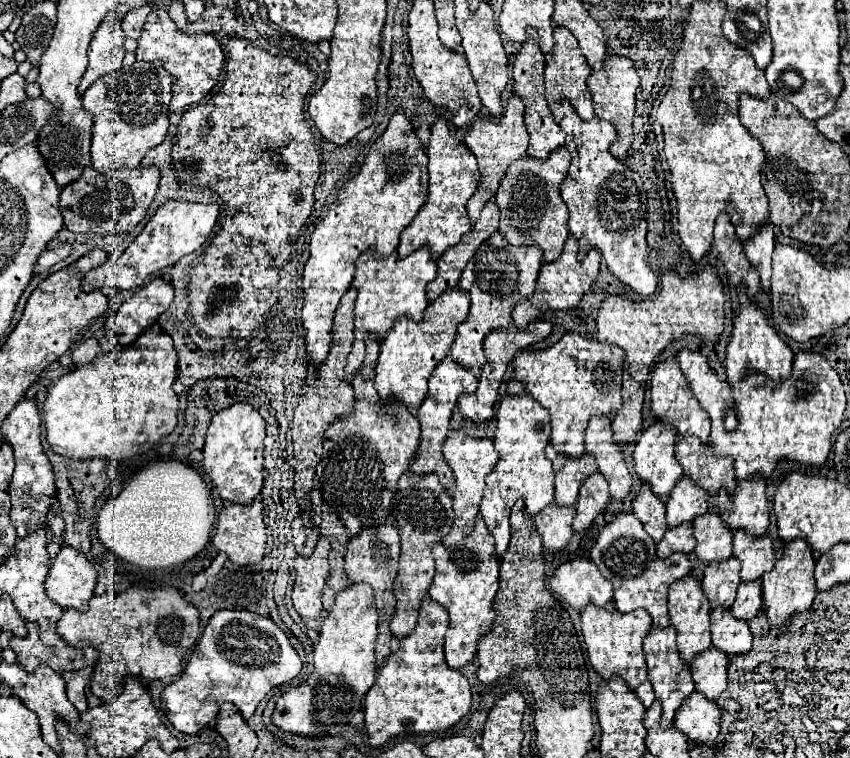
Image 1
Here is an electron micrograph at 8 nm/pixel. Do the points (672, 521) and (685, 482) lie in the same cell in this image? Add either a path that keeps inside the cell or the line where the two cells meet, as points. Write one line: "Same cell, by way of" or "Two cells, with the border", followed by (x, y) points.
Same cell, by way of (684, 513)

